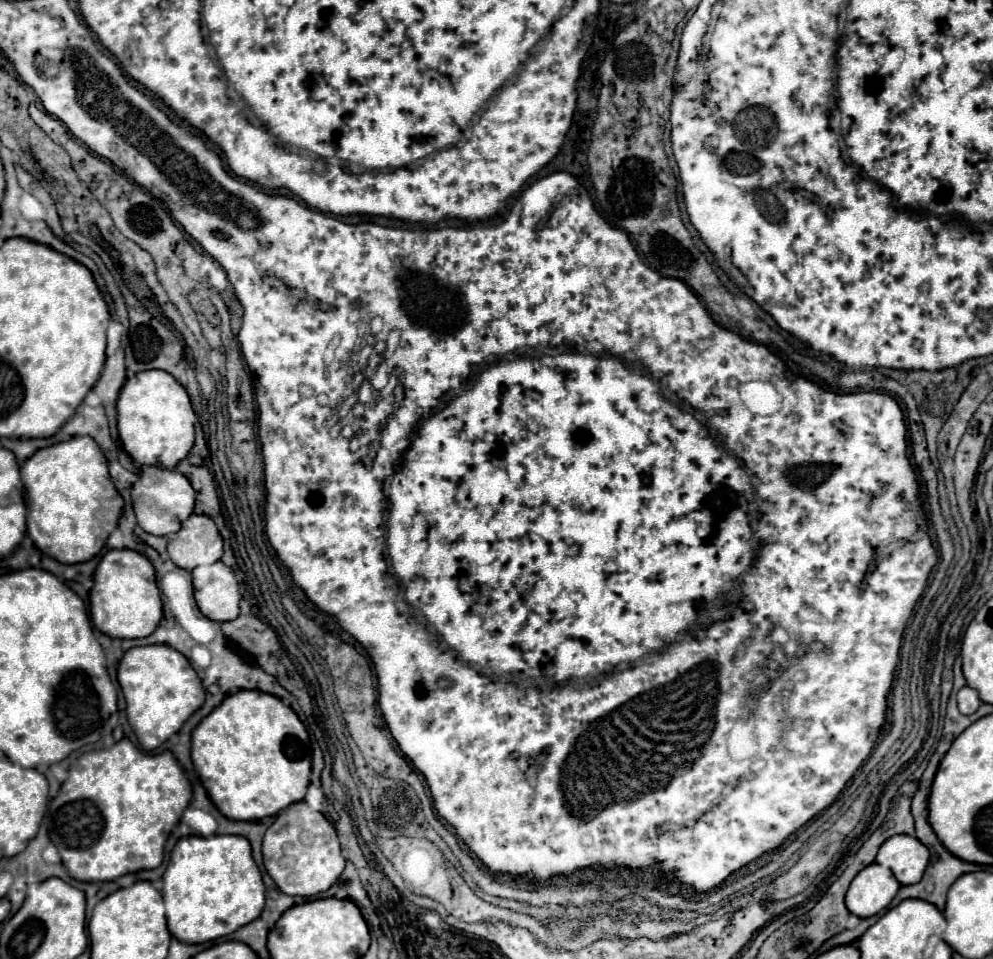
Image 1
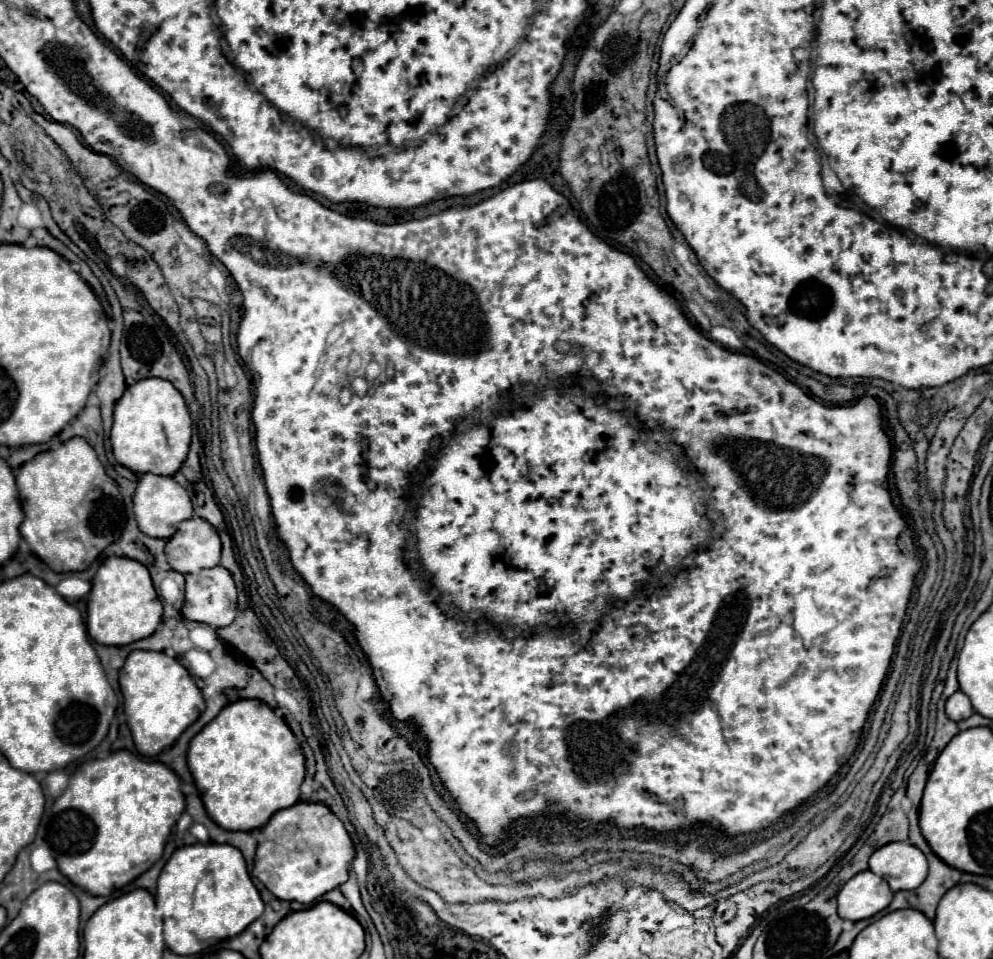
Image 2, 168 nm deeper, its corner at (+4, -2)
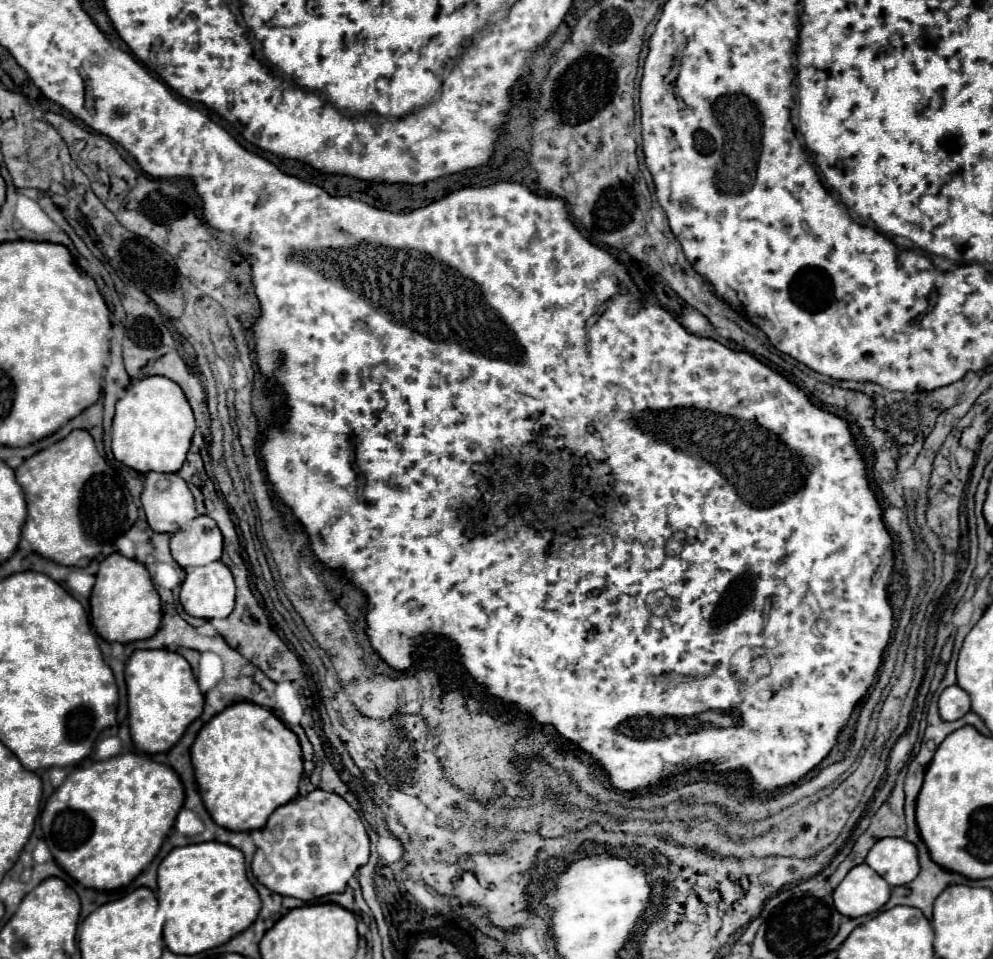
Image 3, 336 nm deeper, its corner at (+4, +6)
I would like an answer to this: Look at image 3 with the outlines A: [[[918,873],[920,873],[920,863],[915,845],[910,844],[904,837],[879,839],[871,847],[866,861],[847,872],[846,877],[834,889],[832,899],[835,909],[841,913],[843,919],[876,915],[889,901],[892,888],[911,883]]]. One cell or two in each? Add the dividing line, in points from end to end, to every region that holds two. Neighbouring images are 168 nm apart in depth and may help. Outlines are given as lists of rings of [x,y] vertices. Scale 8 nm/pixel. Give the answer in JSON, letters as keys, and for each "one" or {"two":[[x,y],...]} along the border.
{"A":{"two":[[863,862],[866,862],[891,888]]}}

